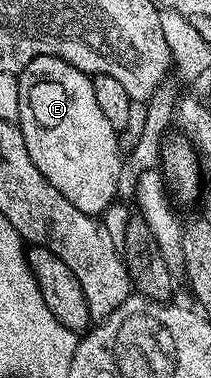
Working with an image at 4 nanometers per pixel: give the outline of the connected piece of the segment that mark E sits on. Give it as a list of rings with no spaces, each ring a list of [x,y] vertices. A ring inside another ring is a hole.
[[[41,56],[40,58],[36,58],[32,62],[28,62],[28,66],[23,68],[21,72],[17,73],[18,84],[19,84],[19,114],[18,120],[20,121],[20,127],[22,130],[22,137],[24,138],[24,142],[28,146],[28,154],[32,158],[32,162],[36,162],[36,170],[40,170],[40,174],[44,174],[44,178],[48,178],[48,182],[52,182],[52,186],[56,186],[56,190],[60,190],[60,194],[64,194],[64,198],[68,198],[68,202],[72,202],[72,206],[76,206],[76,210],[80,210],[84,214],[88,214],[89,216],[93,216],[95,218],[101,217],[103,214],[102,211],[105,210],[106,207],[109,206],[110,203],[115,203],[116,194],[117,194],[117,182],[120,179],[120,170],[122,166],[122,161],[124,157],[123,149],[118,149],[118,140],[120,140],[120,133],[115,130],[113,126],[108,123],[108,118],[104,118],[103,112],[100,110],[99,104],[96,102],[96,94],[92,91],[92,79],[87,73],[81,72],[80,70],[76,70],[71,64],[68,62],[64,62],[60,58],[56,58],[55,56]]]

